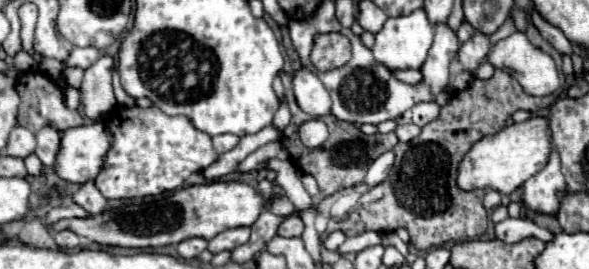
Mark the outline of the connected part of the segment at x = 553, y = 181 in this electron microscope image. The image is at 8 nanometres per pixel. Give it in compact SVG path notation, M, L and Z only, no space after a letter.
M552 149L544 169L522 185L522 201L534 211L554 215L554 211L558 211L558 199L556 199L558 187L566 187L566 181L560 173L558 151Z

